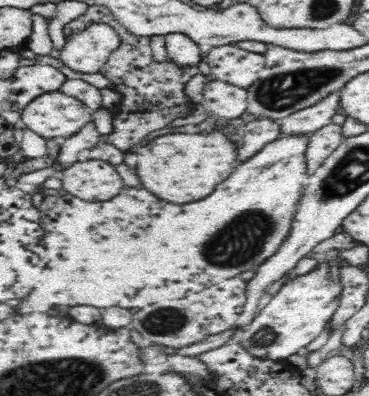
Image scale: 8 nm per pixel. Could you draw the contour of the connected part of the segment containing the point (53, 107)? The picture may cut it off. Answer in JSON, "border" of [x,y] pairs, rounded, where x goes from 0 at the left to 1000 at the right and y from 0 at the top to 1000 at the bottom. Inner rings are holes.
{"border":[[[141,230],[92,247],[65,270],[57,308],[119,351],[171,356],[247,308],[252,278],[198,242]]]}

